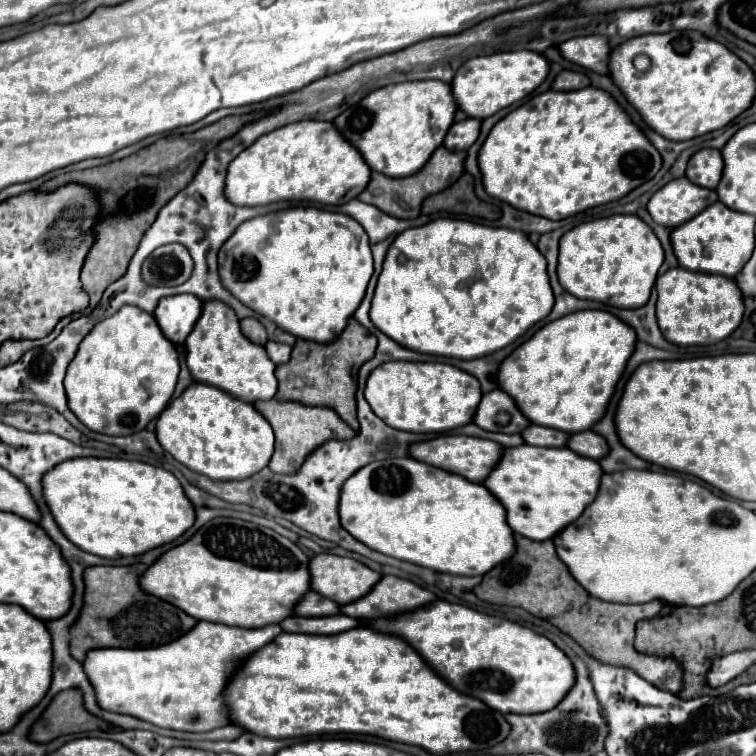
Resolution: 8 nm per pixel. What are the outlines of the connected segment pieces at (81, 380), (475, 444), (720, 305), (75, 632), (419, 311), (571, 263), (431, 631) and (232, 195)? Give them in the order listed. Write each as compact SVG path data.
M123 306L93 326L79 344L65 376L65 390L73 414L93 432L127 436L143 430L169 404L179 374L175 346L163 336L153 314Z
M463 434L439 436L433 440L413 444L413 448L409 448L409 456L419 462L427 462L431 466L437 466L441 470L459 474L471 482L483 482L487 478L487 474L493 470L493 466L497 464L497 460L501 458L501 446L491 440L481 440L481 438L473 438L473 436L463 436Z
M681 266L667 270L657 278L657 322L663 336L677 346L717 344L727 338L739 324L745 312L743 294L733 278L719 274L691 272Z
M145 564L93 566L85 570L85 608L69 630L69 648L79 662L95 648L153 648L169 644L185 636L199 622L181 608L145 594L139 586L139 578L145 570Z
M437 218L431 220L425 226L419 228L409 228L401 234L397 234L397 238L393 240L393 244L387 250L385 262L383 262L383 270L375 288L375 296L371 302L371 322L389 338L393 338L397 344L409 348L409 350L417 350L423 354L439 354L439 356L455 356L455 358L463 358L463 360L471 360L471 358L479 358L485 354L491 354L507 344L511 344L515 338L519 338L531 324L539 322L541 318L545 318L553 308L553 290L549 286L549 278L547 278L547 260L543 258L543 254L529 242L527 234L523 234L521 230L511 230L511 228L493 228L493 226L483 226L477 222L469 222L469 220L457 220L457 218Z
M615 214L575 226L559 240L559 284L573 296L585 300L599 300L617 308L641 308L651 296L657 272L663 264L663 248L653 230L635 214Z
M435 600L393 620L367 622L381 632L403 636L425 662L455 690L483 700L503 714L537 714L555 708L575 684L575 668L549 638L519 622L477 612L463 604Z
M303 120L277 128L243 150L227 168L225 196L237 206L263 206L277 200L307 200L339 206L357 198L365 190L365 184L369 184L369 176L371 168L365 164L365 160L361 160L361 156L357 156L353 144L347 144L341 132L333 128L333 122Z

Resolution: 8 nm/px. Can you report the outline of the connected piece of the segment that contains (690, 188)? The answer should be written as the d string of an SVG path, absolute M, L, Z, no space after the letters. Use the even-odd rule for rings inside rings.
M677 178L651 196L647 210L657 224L677 228L713 202L717 202L715 190L701 188L687 178Z

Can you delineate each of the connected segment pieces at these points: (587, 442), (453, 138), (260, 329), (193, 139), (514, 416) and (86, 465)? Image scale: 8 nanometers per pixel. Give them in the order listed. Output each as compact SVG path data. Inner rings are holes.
M593 430L571 434L567 446L573 452L577 452L577 454L581 454L585 458L593 458L593 460L601 460L609 452L609 446L607 446L605 438L599 436L599 434L595 434Z
M467 118L467 120L455 122L455 124L451 126L449 134L445 136L443 146L449 148L449 150L467 150L467 148L477 140L479 128L481 128L481 120Z
M245 318L245 320L241 320L241 330L255 344L263 346L267 342L267 330L265 330L265 326L257 318Z
M267 112L227 116L219 122L205 126L191 134L171 134L163 140L159 138L157 142L141 148L139 152L135 152L127 158L113 160L113 162L95 166L89 170L59 174L59 176L47 180L39 188L39 190L55 190L67 182L79 182L79 184L89 184L89 186L101 190L101 222L97 224L97 242L91 248L91 252L87 254L85 266L81 270L81 284L91 298L89 310L93 310L97 306L105 288L127 272L129 260L133 258L133 252L137 250L141 236L153 224L153 220L157 218L157 212L193 180L197 168L205 160L205 154L209 150L213 150L219 142L235 136L237 130L241 130L241 126L257 122L265 114ZM133 226L135 226L135 240L133 240ZM119 244L121 244L121 266L119 266Z
M491 390L483 394L473 422L483 430L503 434L517 434L529 426L529 420L519 412L511 396L507 396L503 390Z
M73 458L69 462L61 462L43 478L43 494L63 534L81 550L101 558L141 556L153 548L175 542L195 522L195 506L185 496L179 480L159 466L137 460Z

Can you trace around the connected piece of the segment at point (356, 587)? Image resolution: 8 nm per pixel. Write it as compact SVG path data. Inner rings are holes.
M319 554L309 564L311 570L311 588L331 600L341 604L351 604L359 600L381 580L381 574L367 568L365 564L333 556L333 554Z

